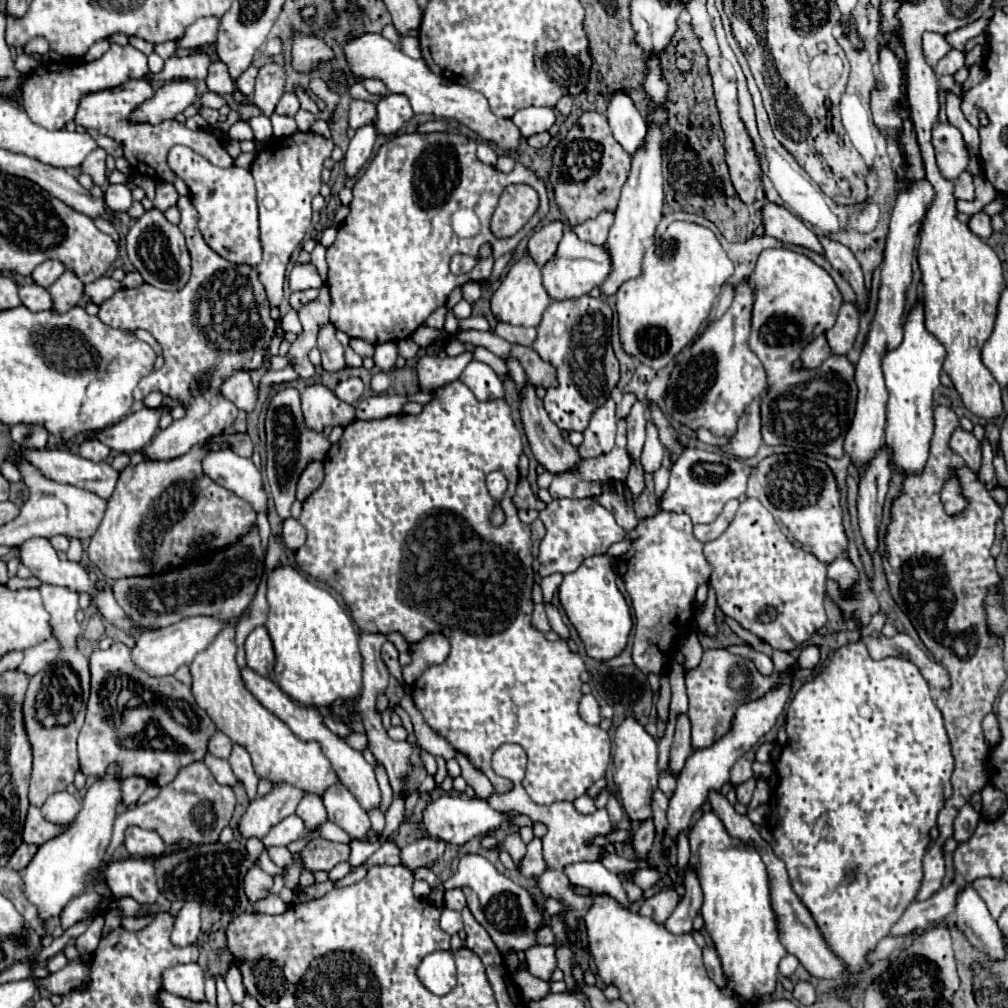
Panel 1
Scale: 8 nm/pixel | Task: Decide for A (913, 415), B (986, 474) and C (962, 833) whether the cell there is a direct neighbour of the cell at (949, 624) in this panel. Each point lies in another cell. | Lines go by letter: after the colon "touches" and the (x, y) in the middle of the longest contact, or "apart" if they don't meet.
A: touches (928, 444)
B: touches (982, 483)
C: touches (955, 817)

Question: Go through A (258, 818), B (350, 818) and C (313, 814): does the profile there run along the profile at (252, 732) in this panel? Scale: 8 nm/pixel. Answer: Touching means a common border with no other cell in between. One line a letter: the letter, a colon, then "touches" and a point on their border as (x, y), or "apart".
A: touches (290, 784)
B: touches (329, 786)
C: touches (313, 793)

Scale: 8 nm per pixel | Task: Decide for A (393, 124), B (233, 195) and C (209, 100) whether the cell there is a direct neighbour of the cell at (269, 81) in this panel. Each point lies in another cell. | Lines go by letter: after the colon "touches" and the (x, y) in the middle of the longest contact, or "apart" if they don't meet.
A: apart
B: apart
C: apart

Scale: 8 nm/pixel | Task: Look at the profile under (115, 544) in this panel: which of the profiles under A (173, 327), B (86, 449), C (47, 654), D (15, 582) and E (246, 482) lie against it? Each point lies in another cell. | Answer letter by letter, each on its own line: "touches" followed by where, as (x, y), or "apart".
A: touches (176, 456)
B: apart
C: apart
D: apart
E: touches (224, 486)

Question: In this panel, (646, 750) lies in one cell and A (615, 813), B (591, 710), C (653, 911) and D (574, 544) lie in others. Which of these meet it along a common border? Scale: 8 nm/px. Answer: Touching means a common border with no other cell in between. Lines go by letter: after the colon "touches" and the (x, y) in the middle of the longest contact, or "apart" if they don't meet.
A: touches (621, 806)
B: apart
C: apart
D: apart

